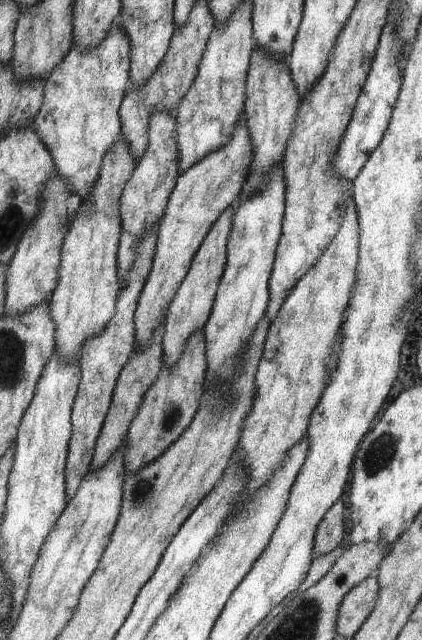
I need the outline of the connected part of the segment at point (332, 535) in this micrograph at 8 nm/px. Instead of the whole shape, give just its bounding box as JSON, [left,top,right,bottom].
[313,499,344,556]

